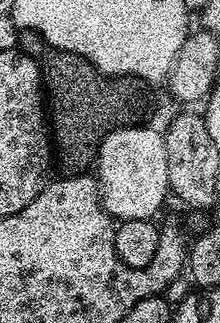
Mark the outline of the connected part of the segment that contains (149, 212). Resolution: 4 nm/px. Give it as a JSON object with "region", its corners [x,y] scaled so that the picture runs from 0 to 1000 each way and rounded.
{"region":[[[664,390],[609,396],[595,409],[536,409],[491,427],[459,486],[459,548],[468,548],[473,647],[532,687],[591,678],[691,678],[745,635],[745,619],[773,610],[764,582],[764,533],[755,529],[755,443],[745,415],[723,396]]]}

